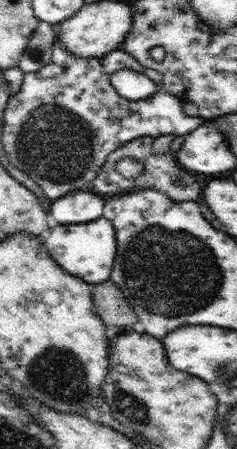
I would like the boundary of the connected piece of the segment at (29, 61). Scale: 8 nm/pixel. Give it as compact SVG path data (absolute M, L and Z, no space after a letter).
M38 21L38 26L28 45L24 48L17 68L24 73L37 72L51 62L52 50L55 44L56 26L44 21Z

